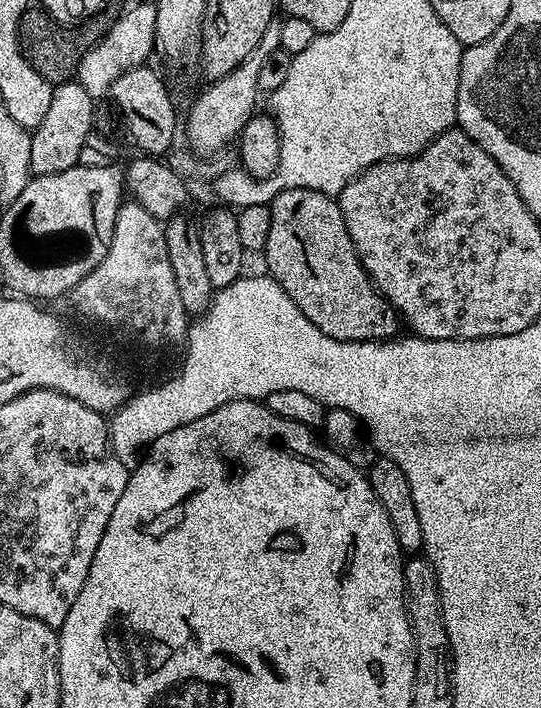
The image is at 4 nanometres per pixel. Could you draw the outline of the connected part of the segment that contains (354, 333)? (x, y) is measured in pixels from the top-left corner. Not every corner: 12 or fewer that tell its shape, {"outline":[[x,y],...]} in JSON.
{"outline":[[318,190],[270,201],[267,275],[330,338],[402,328]]}

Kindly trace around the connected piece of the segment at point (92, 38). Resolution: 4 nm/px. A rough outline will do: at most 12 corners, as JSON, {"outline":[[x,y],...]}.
{"outline":[[43,10],[20,19],[20,49],[54,86],[75,77],[110,30],[101,10],[65,26]]}

